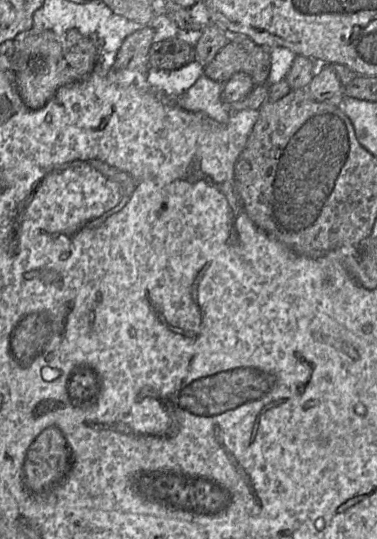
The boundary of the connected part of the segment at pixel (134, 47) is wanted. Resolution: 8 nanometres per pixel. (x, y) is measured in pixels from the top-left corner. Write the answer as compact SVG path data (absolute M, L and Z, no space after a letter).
M148 25L127 36L115 55L113 69L132 73L139 85L148 85L148 54L153 37L154 30Z

